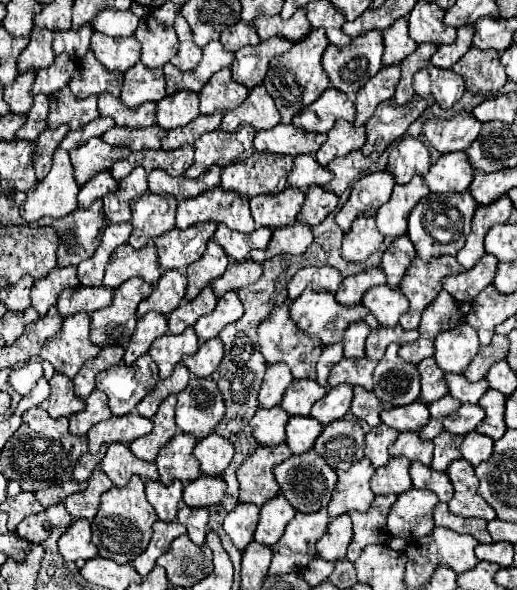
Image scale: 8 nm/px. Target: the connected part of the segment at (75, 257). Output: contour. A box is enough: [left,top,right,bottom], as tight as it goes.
[37,199,107,267]

